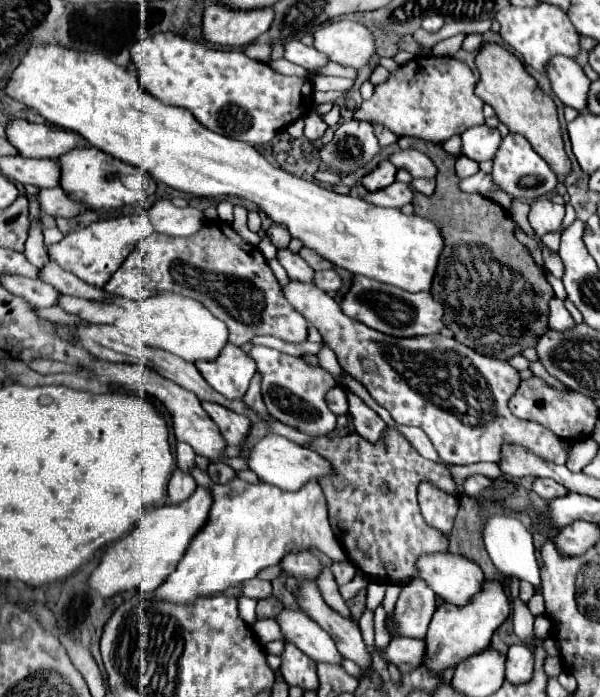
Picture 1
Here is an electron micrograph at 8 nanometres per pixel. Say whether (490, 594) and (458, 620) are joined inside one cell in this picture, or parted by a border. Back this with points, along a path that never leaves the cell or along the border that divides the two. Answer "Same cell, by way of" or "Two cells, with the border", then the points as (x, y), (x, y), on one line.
Same cell, by way of (476, 607)

